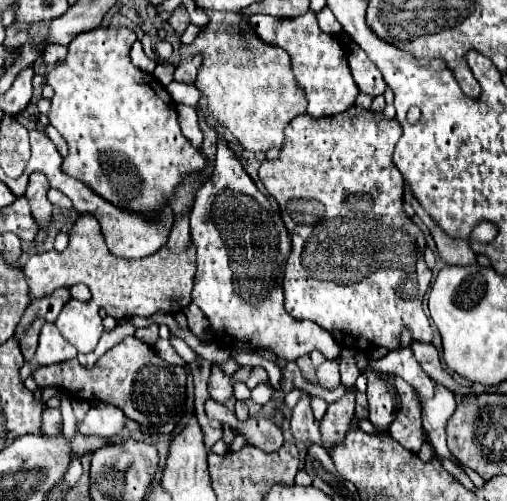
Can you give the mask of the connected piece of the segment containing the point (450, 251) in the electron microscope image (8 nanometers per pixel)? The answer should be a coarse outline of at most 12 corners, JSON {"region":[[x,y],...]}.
{"region":[[409,189],[405,201],[431,231],[441,261],[447,265],[477,263],[463,239],[445,235]]}

